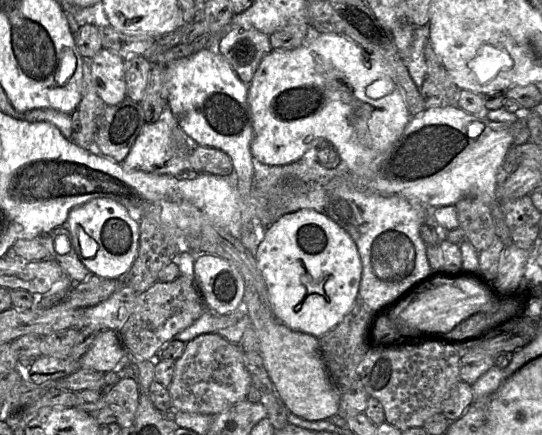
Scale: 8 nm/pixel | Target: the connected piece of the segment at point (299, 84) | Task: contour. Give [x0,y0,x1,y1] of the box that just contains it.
[247,33,411,169]

